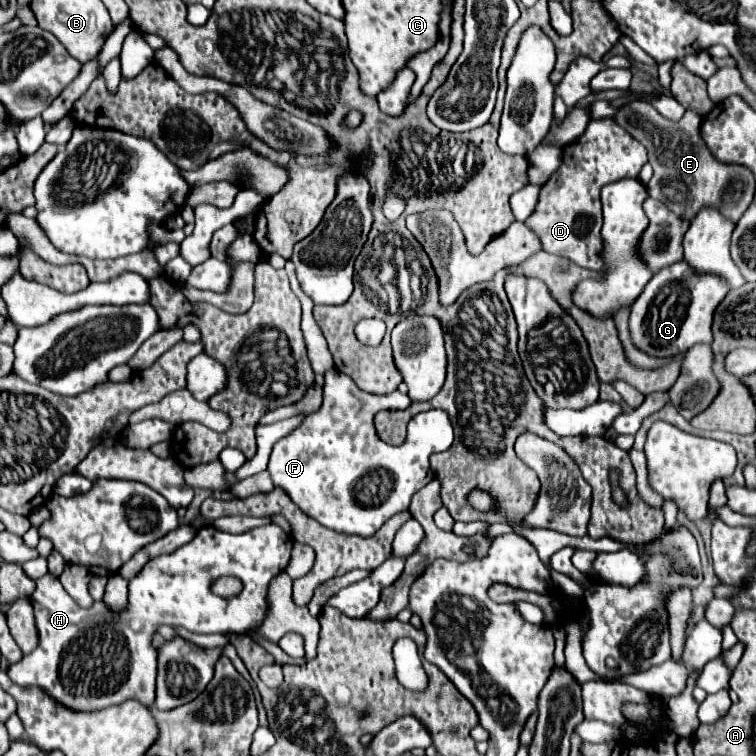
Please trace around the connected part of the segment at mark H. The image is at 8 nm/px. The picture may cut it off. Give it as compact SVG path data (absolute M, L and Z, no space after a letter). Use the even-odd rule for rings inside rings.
M272 523L254 527L240 535L230 535L214 527L204 527L196 533L196 539L192 539L188 545L176 549L174 553L154 557L142 567L142 571L130 581L128 609L124 609L122 613L110 613L102 601L96 601L90 609L82 609L72 601L72 597L68 597L68 593L64 591L64 587L56 577L44 575L40 577L40 581L36 581L36 591L30 597L36 615L36 629L40 635L40 643L20 663L12 665L8 675L16 685L24 689L40 687L54 701L78 713L100 711L110 705L120 705L128 699L136 699L150 707L154 703L154 681L156 681L156 649L150 645L150 639L156 633L158 623L182 625L194 633L248 633L252 627L262 625L268 607L266 605L268 583L286 569L292 545L294 545L292 535L284 533ZM222 575L238 577L244 585L242 591L228 599L212 595L210 585L214 579Z

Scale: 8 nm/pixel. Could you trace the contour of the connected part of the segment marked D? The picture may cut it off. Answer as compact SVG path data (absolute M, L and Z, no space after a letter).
M610 117L592 119L586 133L564 147L562 165L548 183L542 185L534 213L524 221L526 227L538 235L546 253L566 257L584 269L602 271L600 189L620 177L636 177L646 161L646 147Z

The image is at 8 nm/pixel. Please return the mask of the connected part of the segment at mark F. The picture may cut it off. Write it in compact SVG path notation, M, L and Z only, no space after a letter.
M330 369L324 373L324 401L322 407L304 417L304 421L286 437L282 437L278 443L274 443L268 463L268 473L272 477L272 483L288 493L288 497L310 517L314 517L318 523L322 523L328 529L334 529L338 533L346 535L360 535L368 537L374 535L392 515L408 509L412 495L422 489L426 483L434 479L434 473L430 471L428 459L436 451L446 451L452 441L452 425L448 421L448 415L442 411L440 415L440 437L414 441L414 443L402 443L400 447L388 445L378 439L374 431L374 415L380 409L404 409L410 405L408 395L400 391L392 391L388 395L372 395L362 391L348 375L344 375L338 369Z

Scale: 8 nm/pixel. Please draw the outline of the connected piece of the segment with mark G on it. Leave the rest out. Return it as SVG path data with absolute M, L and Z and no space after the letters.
M684 261L664 267L632 305L628 327L634 347L650 357L678 357L696 343L710 343L712 313L728 291L724 281L712 275L696 275Z

